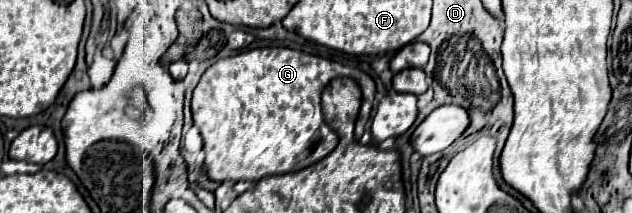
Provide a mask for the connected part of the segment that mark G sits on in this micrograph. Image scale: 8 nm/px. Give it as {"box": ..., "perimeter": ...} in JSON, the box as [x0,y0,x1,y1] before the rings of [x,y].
{"box":[191,48,375,182],"perimeter":[[[257,48],[215,62],[191,100],[193,122],[205,142],[207,176],[215,182],[259,182],[265,176],[297,172],[327,156],[339,140],[323,120],[321,92],[335,76],[355,76],[361,86],[363,102],[355,122],[355,138],[361,138],[375,98],[369,74],[289,48]]]}

